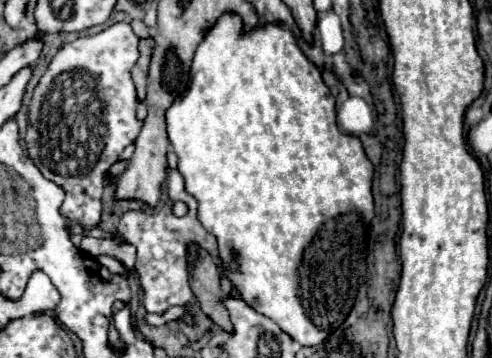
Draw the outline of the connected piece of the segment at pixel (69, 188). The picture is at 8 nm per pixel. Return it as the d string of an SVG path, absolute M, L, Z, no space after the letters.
M114 23L96 35L78 37L76 41L66 43L54 55L52 63L36 85L28 107L28 129L24 137L28 155L46 179L64 189L66 199L60 207L62 215L78 221L84 229L94 229L100 223L100 197L108 179L108 169L118 161L124 147L128 147L142 129L142 121L136 117L136 87L130 75L136 61L138 37L128 23Z

